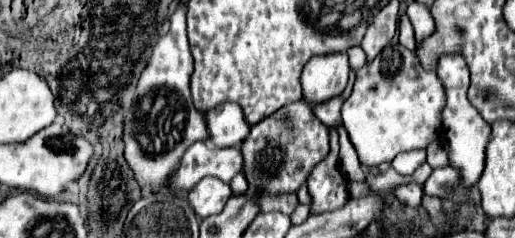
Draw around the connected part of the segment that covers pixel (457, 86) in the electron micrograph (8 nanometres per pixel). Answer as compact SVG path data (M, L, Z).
M442 56L438 64L438 78L442 80L446 88L446 106L442 110L441 134L448 144L448 162L462 174L462 182L466 186L474 186L484 170L484 160L486 160L486 146L490 142L490 126L480 118L480 114L470 106L466 92L470 86L470 74L468 66L462 56Z

